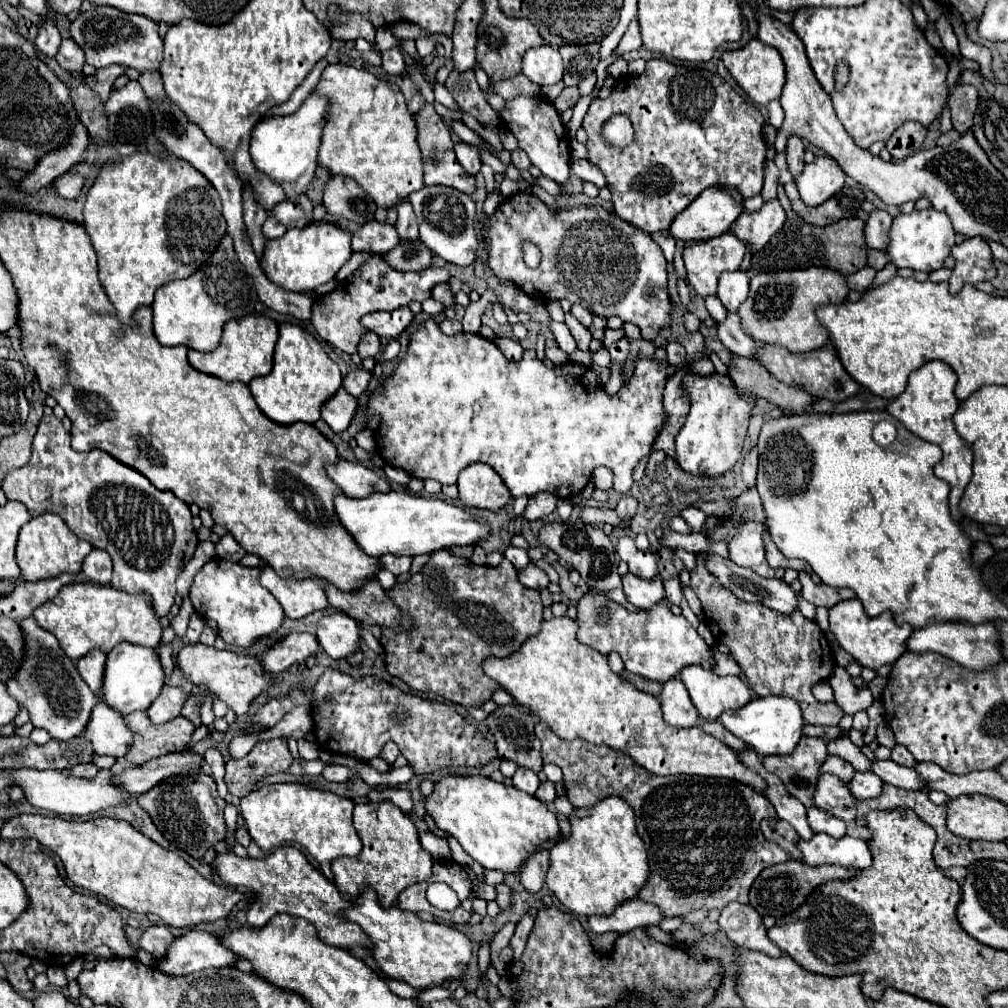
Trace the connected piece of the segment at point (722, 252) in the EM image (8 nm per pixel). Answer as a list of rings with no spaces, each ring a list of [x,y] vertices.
[[[725,233],[709,241],[697,241],[683,251],[687,267],[687,283],[701,297],[717,293],[717,281],[723,271],[737,271],[743,257],[745,245],[733,235]]]

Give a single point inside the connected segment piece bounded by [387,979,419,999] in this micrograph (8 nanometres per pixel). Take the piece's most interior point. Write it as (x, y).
(399, 988)

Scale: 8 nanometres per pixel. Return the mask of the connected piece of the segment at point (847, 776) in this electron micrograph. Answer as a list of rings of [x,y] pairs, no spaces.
[[[829,755],[825,765],[821,765],[821,773],[833,773],[837,777],[843,777],[843,781],[849,783],[853,779],[853,775],[855,775],[855,769],[845,759],[841,759],[837,755]]]

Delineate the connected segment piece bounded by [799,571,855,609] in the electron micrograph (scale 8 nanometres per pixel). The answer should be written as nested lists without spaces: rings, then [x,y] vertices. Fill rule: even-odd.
[[[805,571],[799,573],[799,581],[801,581],[801,585],[803,585],[803,589],[801,589],[803,599],[815,603],[817,607],[827,607],[827,609],[831,609],[831,607],[837,605],[839,601],[845,601],[845,599],[853,599],[853,597],[855,597],[855,593],[849,591],[849,589],[839,589],[839,591],[837,591],[835,587],[829,587],[829,585],[823,585],[823,583],[821,583],[821,585],[813,583],[813,579],[811,579]]]

